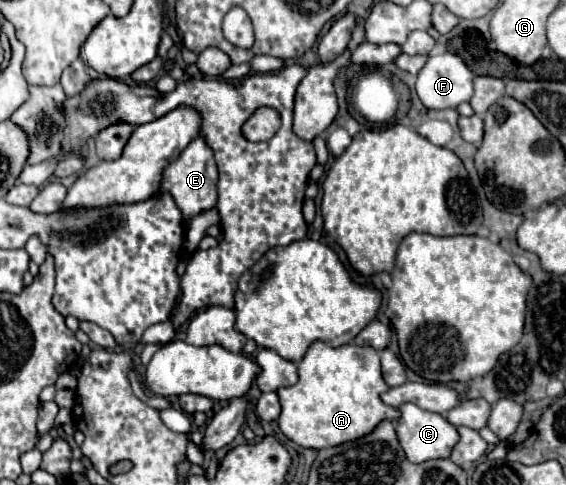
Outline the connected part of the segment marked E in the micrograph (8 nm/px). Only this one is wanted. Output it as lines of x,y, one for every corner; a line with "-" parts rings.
197,135
193,139
191,145
187,145
187,149
179,155
179,159
175,159
163,173
163,183
161,183
161,193
169,191
173,195
173,199
177,201
179,209
183,211
185,219
193,219
195,213
199,211
207,211
211,207
215,207
217,203
217,165
215,165
215,157
211,147
207,145
203,135

